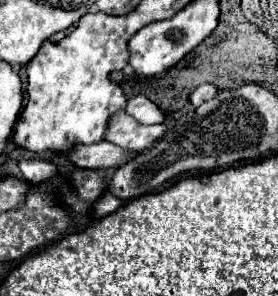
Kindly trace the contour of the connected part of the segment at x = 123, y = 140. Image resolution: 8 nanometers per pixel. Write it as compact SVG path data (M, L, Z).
M117 112L111 116L111 124L107 126L107 136L103 136L103 140L127 148L127 152L143 152L145 148L151 148L163 134L163 124L143 126L127 112Z

